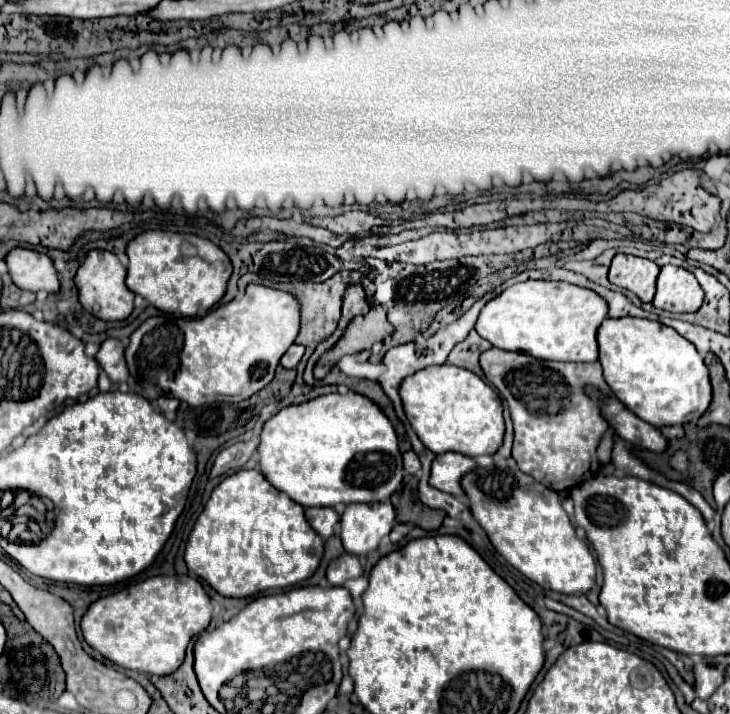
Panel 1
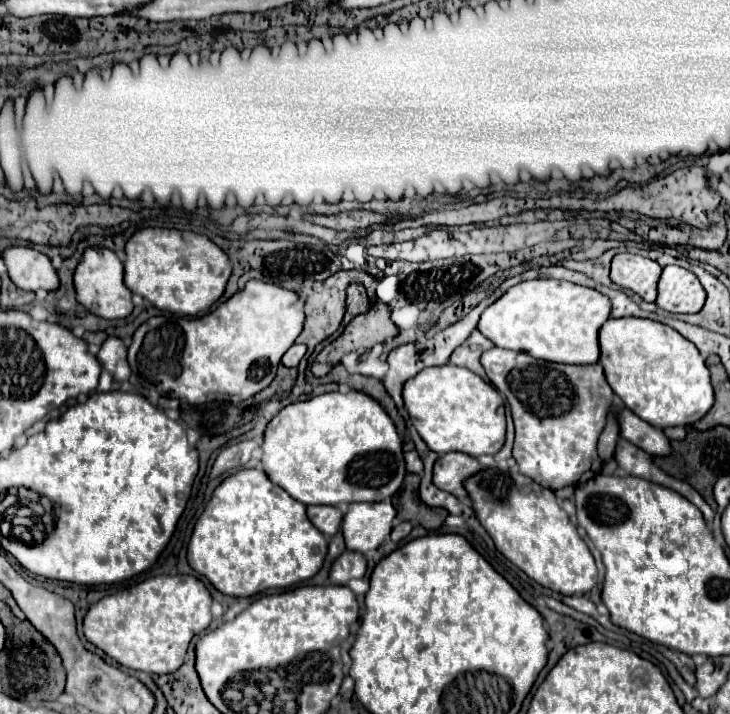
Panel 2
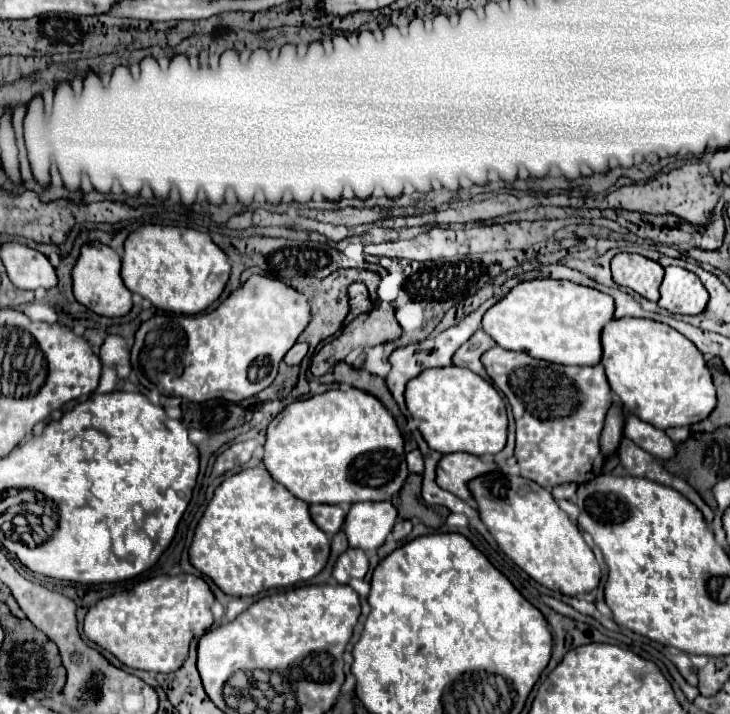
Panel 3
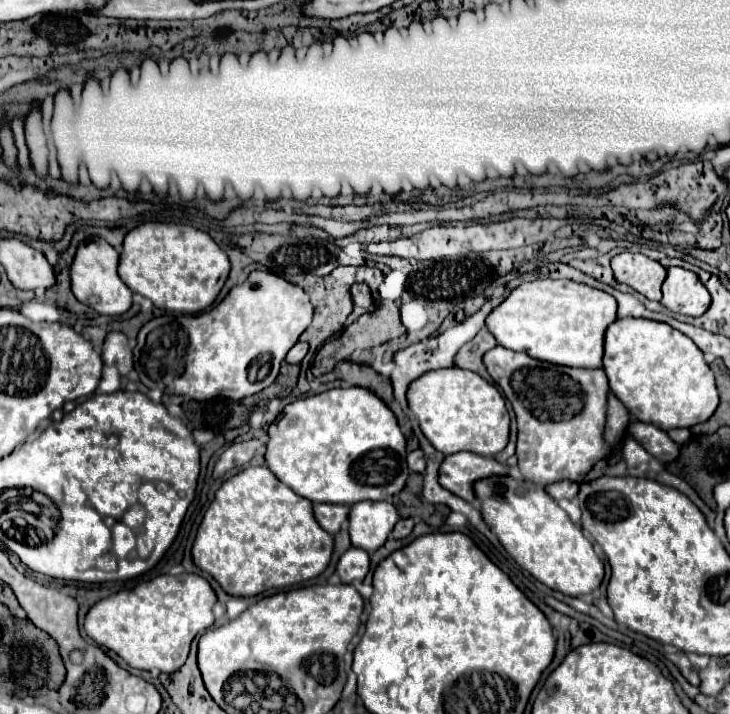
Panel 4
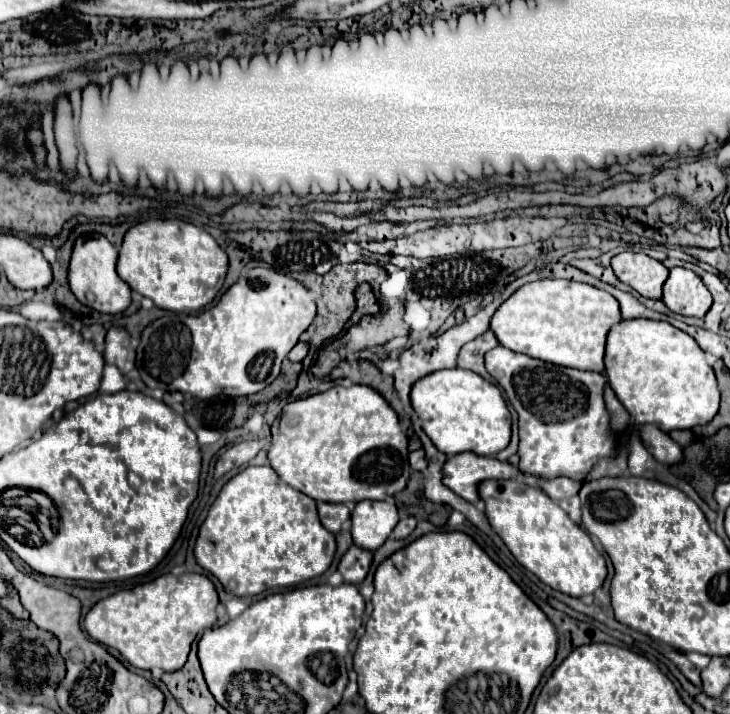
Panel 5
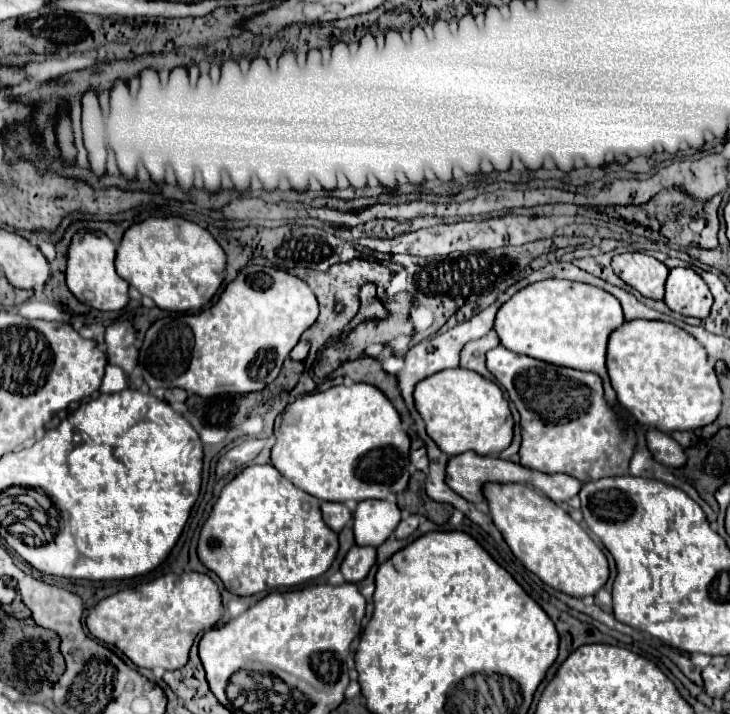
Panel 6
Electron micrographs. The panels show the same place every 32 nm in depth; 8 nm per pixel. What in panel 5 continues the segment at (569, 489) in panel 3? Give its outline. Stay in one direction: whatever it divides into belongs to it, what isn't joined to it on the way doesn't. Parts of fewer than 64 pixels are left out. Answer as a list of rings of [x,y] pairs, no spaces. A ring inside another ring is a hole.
[[[558,476],[558,478],[538,478],[536,480],[538,488],[548,494],[554,502],[560,502],[560,500],[566,500],[566,498],[572,498],[580,492],[580,482],[572,480],[572,478],[566,478],[566,476]]]

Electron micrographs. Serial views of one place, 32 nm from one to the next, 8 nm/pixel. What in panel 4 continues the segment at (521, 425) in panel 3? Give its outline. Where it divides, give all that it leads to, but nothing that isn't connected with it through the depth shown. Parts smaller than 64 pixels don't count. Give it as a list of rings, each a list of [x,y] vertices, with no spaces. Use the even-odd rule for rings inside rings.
[[[502,346],[484,354],[484,366],[516,412],[516,456],[526,480],[540,486],[564,478],[582,484],[598,476],[626,474],[624,460],[610,464],[610,446],[604,440],[606,394],[610,390],[604,370],[556,366]]]

